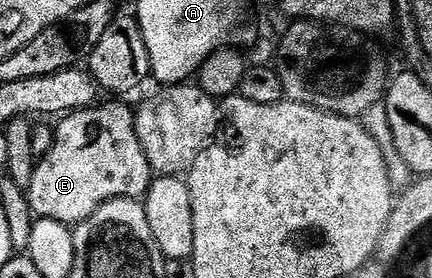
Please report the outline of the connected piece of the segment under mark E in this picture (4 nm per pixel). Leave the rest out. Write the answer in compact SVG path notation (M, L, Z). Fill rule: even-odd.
M98 103L92 108L83 108L79 112L62 115L56 121L53 133L54 142L48 156L36 161L33 177L27 193L30 210L34 217L43 220L58 220L70 226L76 226L88 218L100 204L108 200L141 200L149 191L155 179L147 154L136 136L134 109L125 104Z

